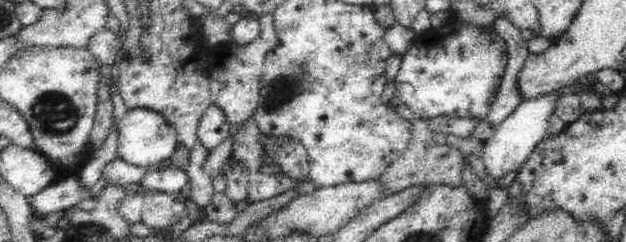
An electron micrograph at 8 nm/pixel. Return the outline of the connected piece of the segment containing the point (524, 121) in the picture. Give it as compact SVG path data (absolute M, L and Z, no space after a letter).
M556 90L542 94L538 98L520 102L516 110L496 126L490 138L483 143L482 160L485 173L494 180L506 176L508 172L518 171L528 160L532 151L548 134L548 118L555 112L556 101L559 99Z

